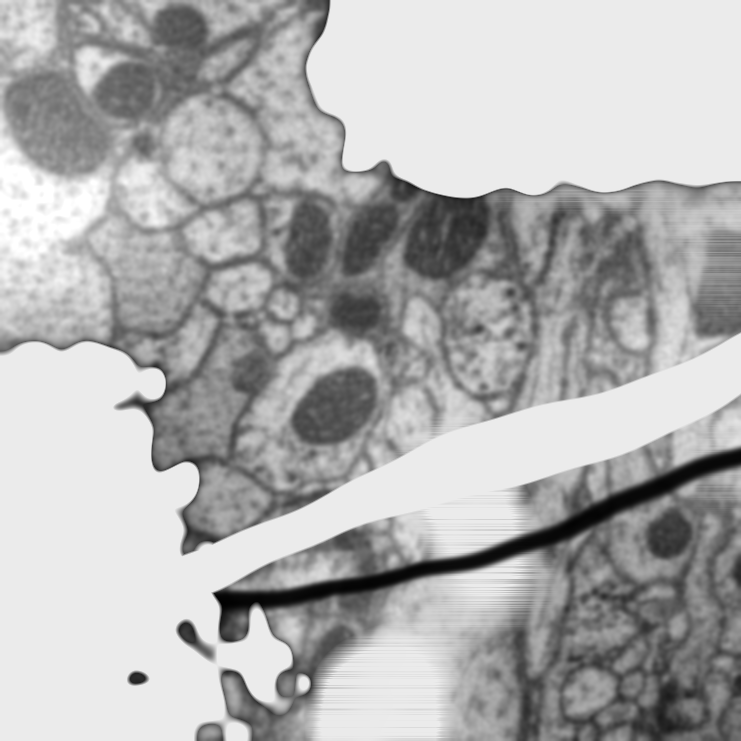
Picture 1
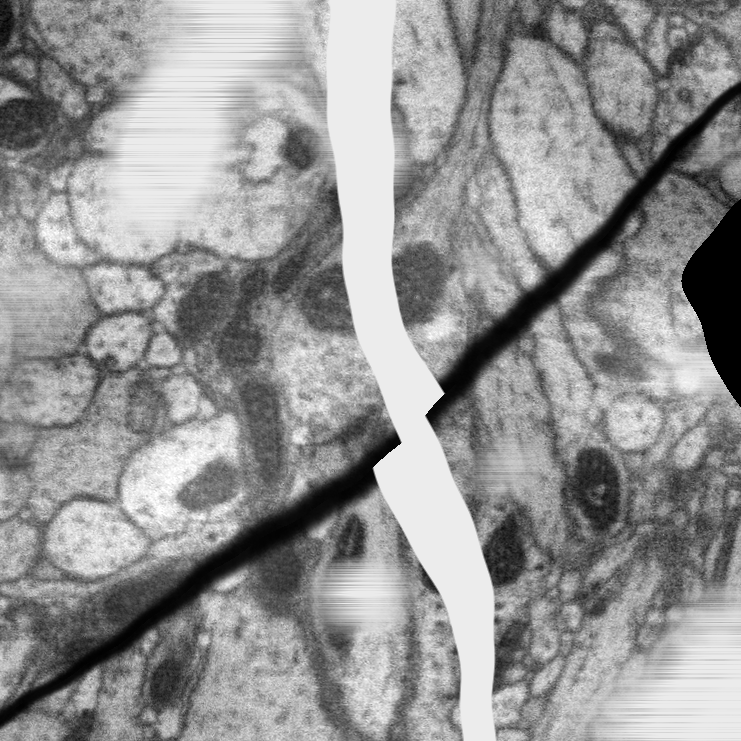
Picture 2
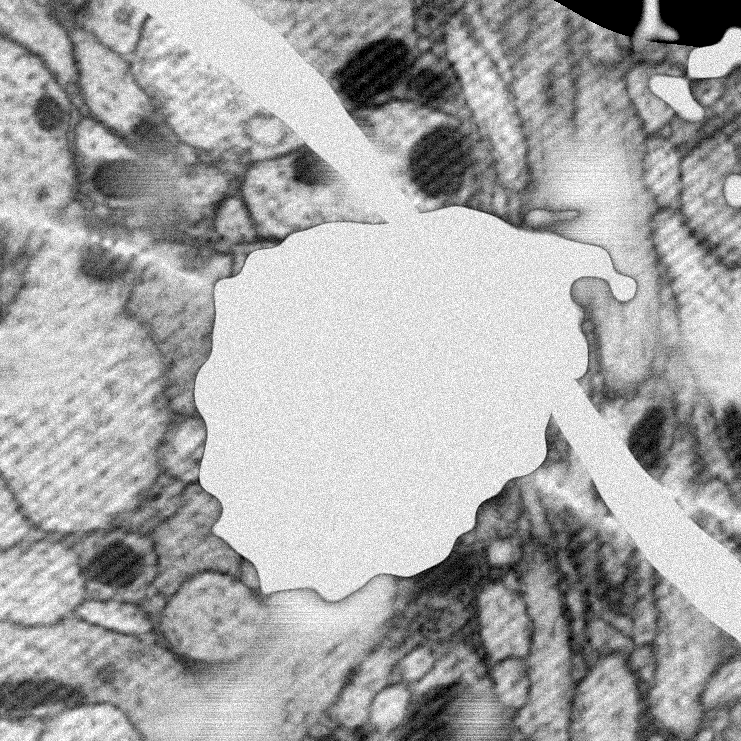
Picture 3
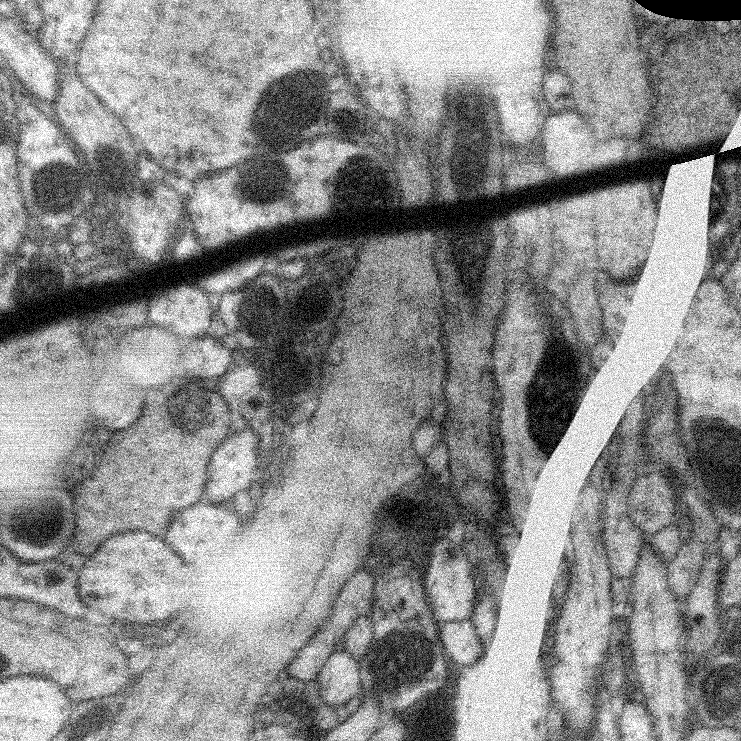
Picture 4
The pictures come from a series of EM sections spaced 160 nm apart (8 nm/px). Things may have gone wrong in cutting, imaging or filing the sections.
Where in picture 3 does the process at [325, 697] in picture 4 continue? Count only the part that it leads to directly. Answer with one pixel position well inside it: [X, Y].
[389, 709]

